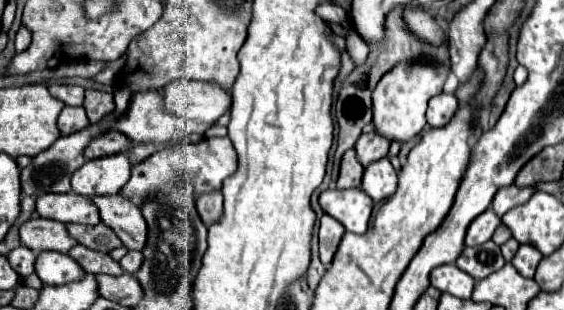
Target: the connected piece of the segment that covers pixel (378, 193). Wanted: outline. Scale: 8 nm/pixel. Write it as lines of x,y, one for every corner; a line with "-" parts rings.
387,158
377,160
365,168
361,188
367,196
371,196
375,202
381,202
395,194
397,190
397,174

